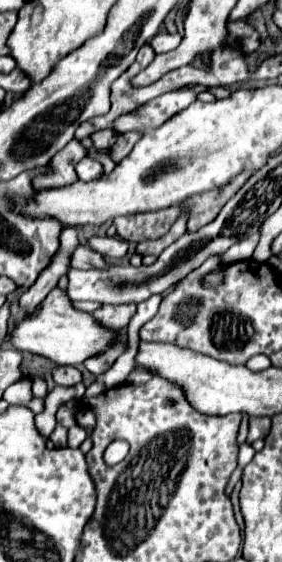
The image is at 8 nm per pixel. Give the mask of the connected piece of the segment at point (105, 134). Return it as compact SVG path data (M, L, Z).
M105 129L105 131L97 131L91 135L93 143L95 143L95 149L105 149L105 147L111 147L115 141L117 141L119 133L113 131L113 129Z

